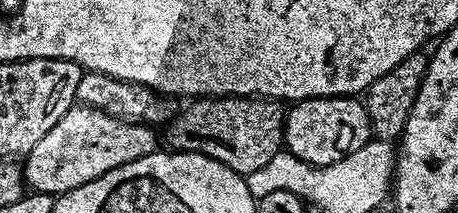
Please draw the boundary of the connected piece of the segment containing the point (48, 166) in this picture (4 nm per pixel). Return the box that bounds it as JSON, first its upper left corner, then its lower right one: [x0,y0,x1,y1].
[22,105,124,197]

